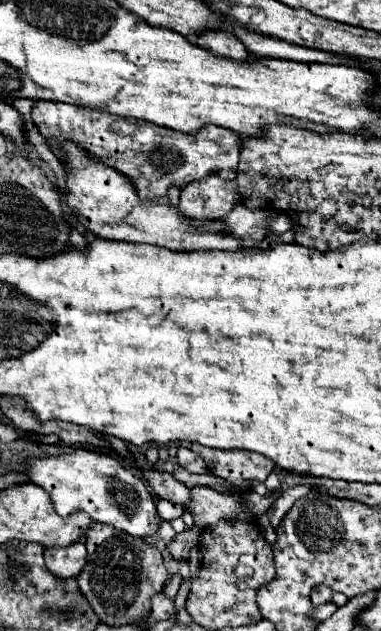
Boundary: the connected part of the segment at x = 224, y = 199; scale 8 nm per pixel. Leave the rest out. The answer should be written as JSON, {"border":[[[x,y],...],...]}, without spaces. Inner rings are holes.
{"border":[[[207,174],[207,178],[181,188],[179,212],[197,220],[225,216],[237,200],[241,200],[237,178],[225,180],[221,174]]]}

